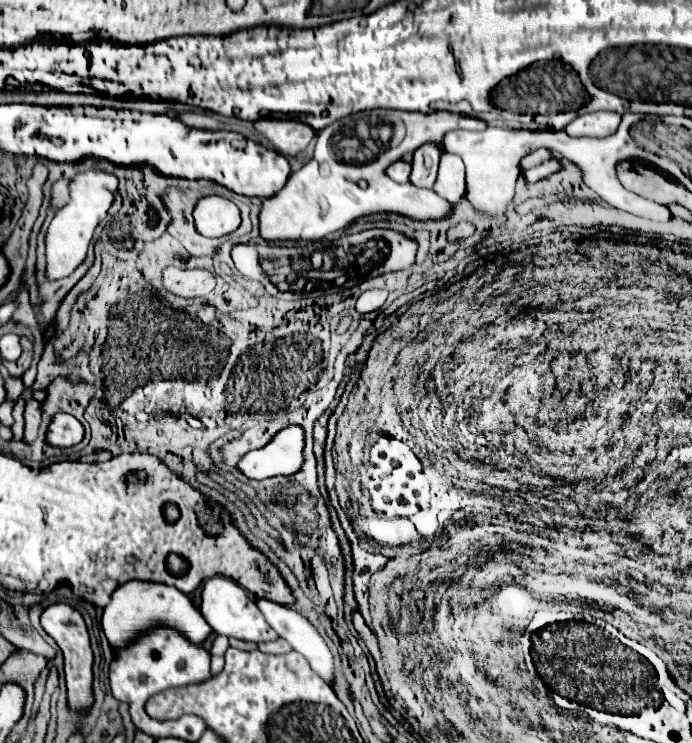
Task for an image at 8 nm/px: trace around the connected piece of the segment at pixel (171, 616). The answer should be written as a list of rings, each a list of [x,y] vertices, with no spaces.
[[[143,580],[125,582],[113,592],[109,604],[103,608],[101,628],[113,648],[127,648],[139,636],[143,636],[145,630],[155,630],[155,628],[177,630],[191,644],[197,644],[197,646],[203,646],[203,642],[213,632],[213,628],[207,624],[207,620],[203,618],[203,614],[191,602],[189,596],[185,596],[173,586],[165,586],[159,582],[143,582]]]

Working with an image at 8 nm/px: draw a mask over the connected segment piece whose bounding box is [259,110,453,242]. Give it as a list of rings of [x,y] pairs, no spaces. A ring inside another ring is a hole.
[[[385,110],[369,112],[369,116],[365,112],[359,116],[343,118],[341,122],[327,126],[317,136],[317,146],[315,146],[313,158],[299,172],[291,174],[289,182],[285,184],[285,188],[281,188],[281,192],[277,192],[277,196],[263,200],[261,212],[259,212],[261,238],[265,242],[323,240],[325,236],[339,232],[339,230],[351,226],[355,220],[369,216],[369,214],[401,214],[405,218],[419,220],[419,222],[429,222],[429,220],[437,222],[437,220],[449,218],[453,212],[453,204],[437,196],[433,189],[416,187],[410,182],[404,185],[397,184],[385,176],[385,168],[391,162],[399,160],[407,152],[417,150],[425,142],[433,142],[439,146],[441,152],[445,152],[441,132],[445,132],[445,124],[439,120],[433,120],[433,114],[399,112],[399,116],[397,116],[395,112],[385,112]],[[383,116],[395,116],[395,118],[403,120],[403,124],[405,124],[405,138],[401,140],[401,144],[397,148],[389,146],[389,150],[385,150],[385,152],[383,152],[383,144],[371,146],[371,142],[375,142],[371,138],[371,126],[375,126],[375,122],[383,120]],[[349,124],[353,126],[353,132],[359,138],[347,136]],[[355,142],[365,144],[361,154],[355,154],[355,148],[351,148],[351,146],[355,146]],[[345,156],[357,158],[357,160],[345,160]],[[363,158],[367,158],[367,160],[359,162]],[[359,180],[369,182],[367,190],[359,188]]]

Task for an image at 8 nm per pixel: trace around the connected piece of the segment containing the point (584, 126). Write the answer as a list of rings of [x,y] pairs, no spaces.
[[[593,112],[593,114],[583,114],[577,120],[573,120],[565,132],[569,132],[571,136],[595,136],[595,138],[603,138],[603,136],[611,136],[617,126],[621,122],[621,114],[613,114],[613,112]]]

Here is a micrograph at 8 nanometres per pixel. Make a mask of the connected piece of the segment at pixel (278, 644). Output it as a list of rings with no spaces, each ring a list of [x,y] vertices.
[[[275,640],[275,642],[269,642],[269,644],[259,644],[259,650],[265,652],[265,654],[287,654],[291,652],[289,644],[285,640]]]

